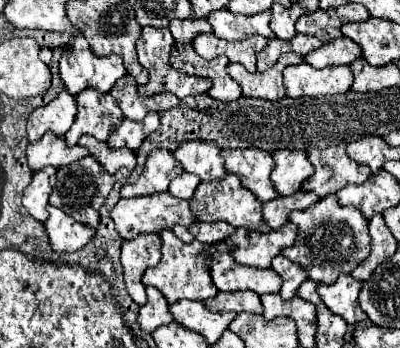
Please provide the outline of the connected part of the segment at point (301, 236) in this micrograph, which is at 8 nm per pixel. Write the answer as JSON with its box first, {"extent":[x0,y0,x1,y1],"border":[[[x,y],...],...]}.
{"extent":[282,195,370,283],"border":[[[336,195],[320,199],[306,211],[292,211],[288,221],[298,225],[298,237],[282,255],[304,267],[316,283],[334,283],[340,275],[352,273],[370,255],[368,219],[356,207],[342,207]]]}

